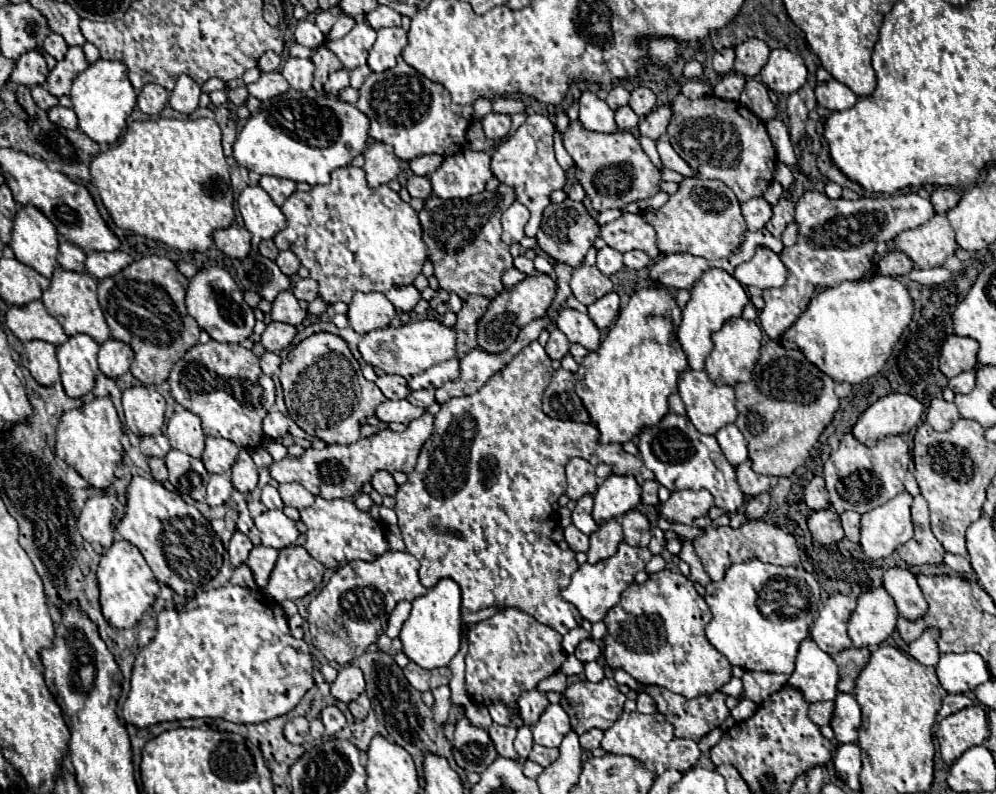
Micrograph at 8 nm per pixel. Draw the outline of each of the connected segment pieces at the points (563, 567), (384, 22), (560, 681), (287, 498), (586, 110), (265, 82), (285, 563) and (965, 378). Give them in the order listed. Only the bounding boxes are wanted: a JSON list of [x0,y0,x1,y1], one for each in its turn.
[[396,341,655,633],[366,5,402,29],[536,671,568,693],[278,483,314,509],[580,91,618,133],[248,71,290,101],[266,545,322,603],[948,371,974,393]]

